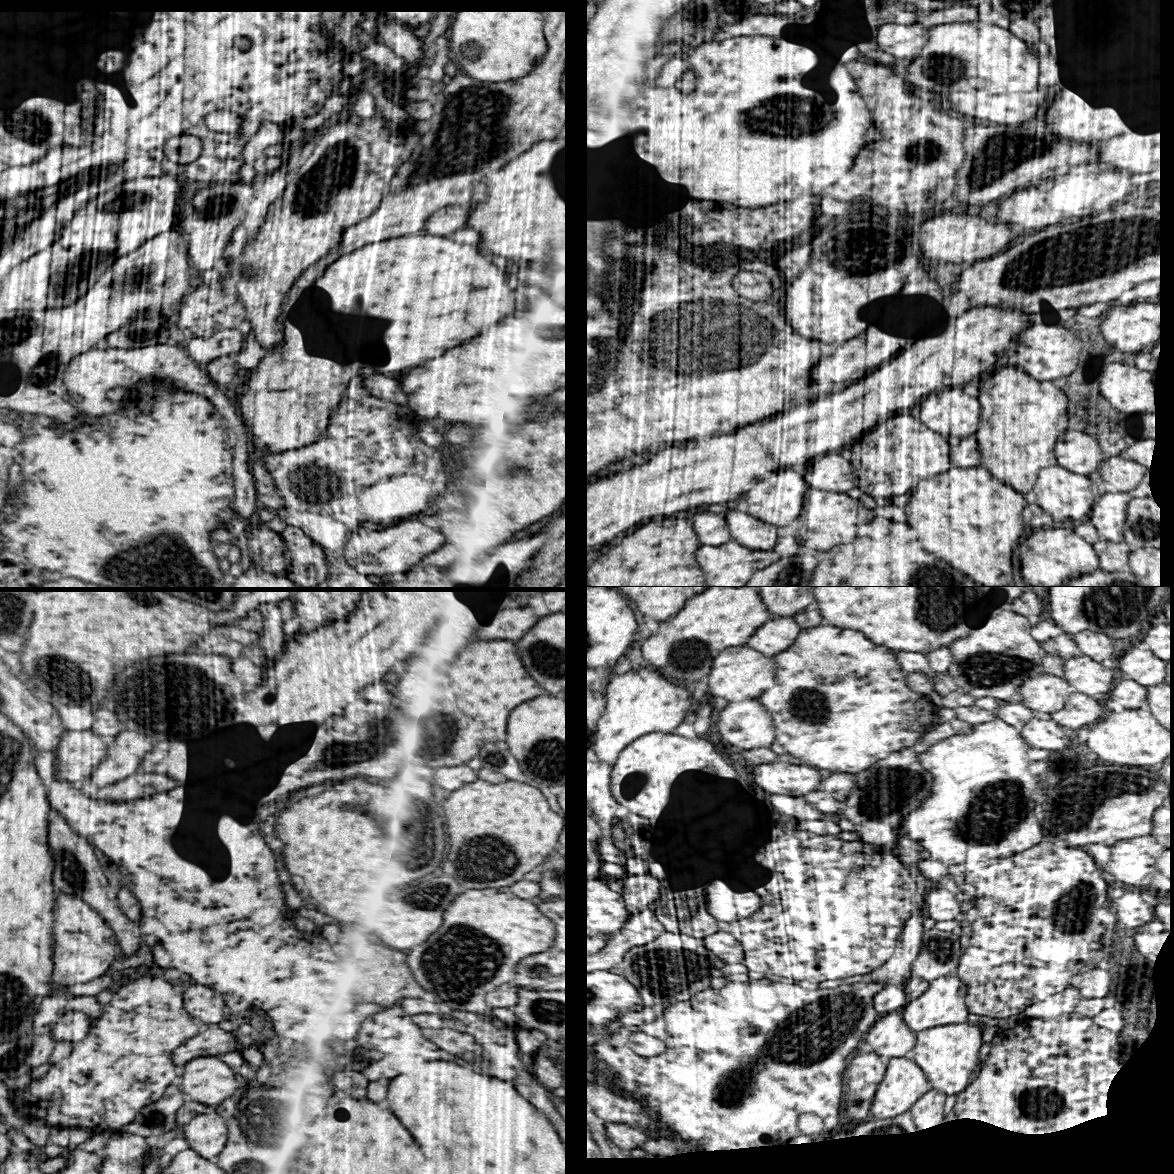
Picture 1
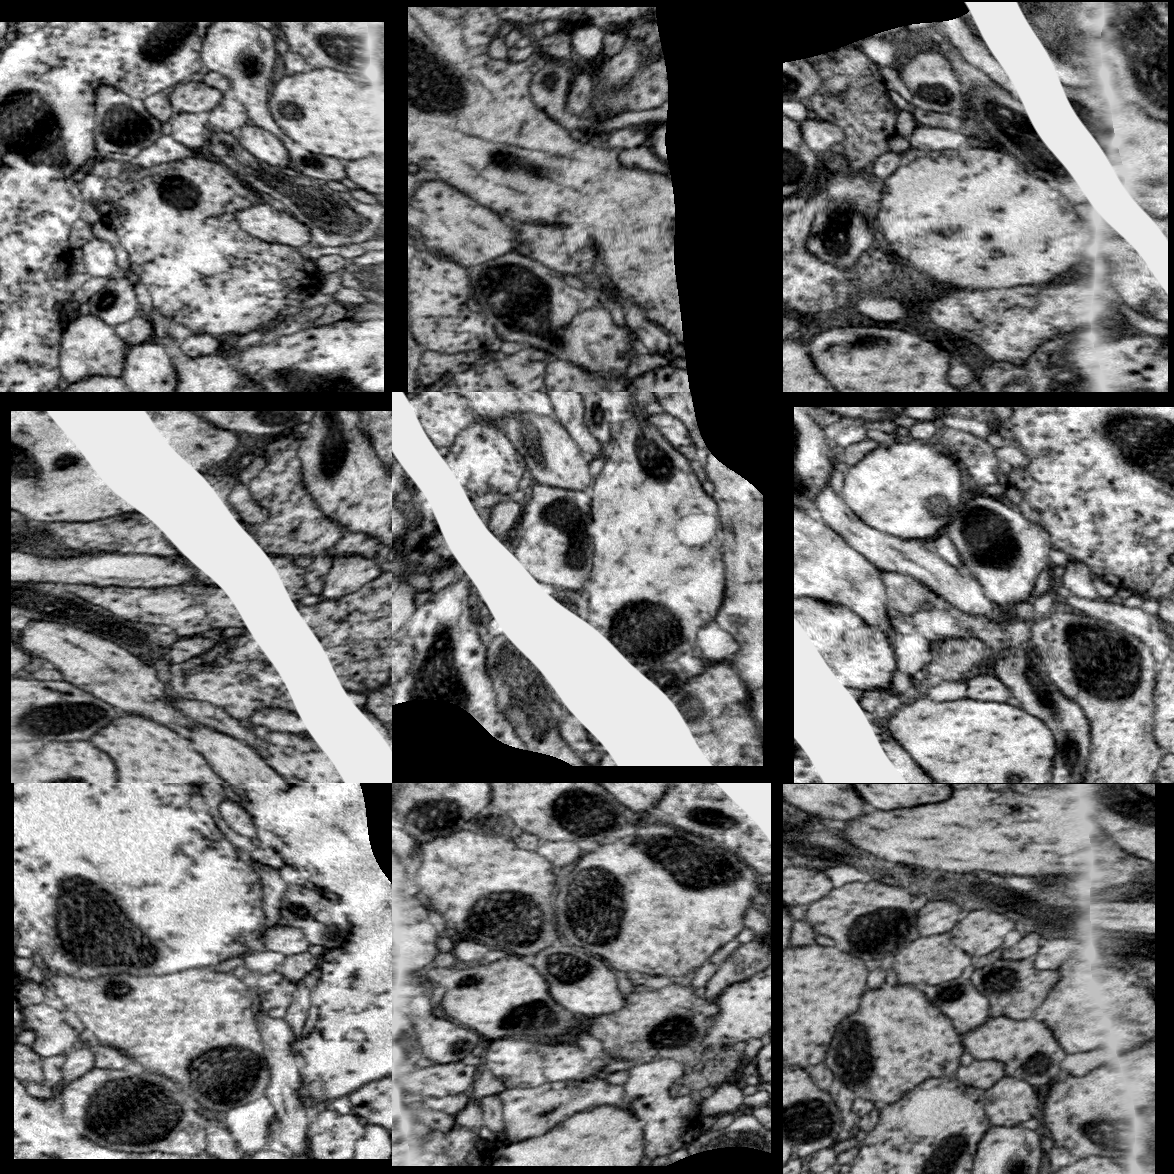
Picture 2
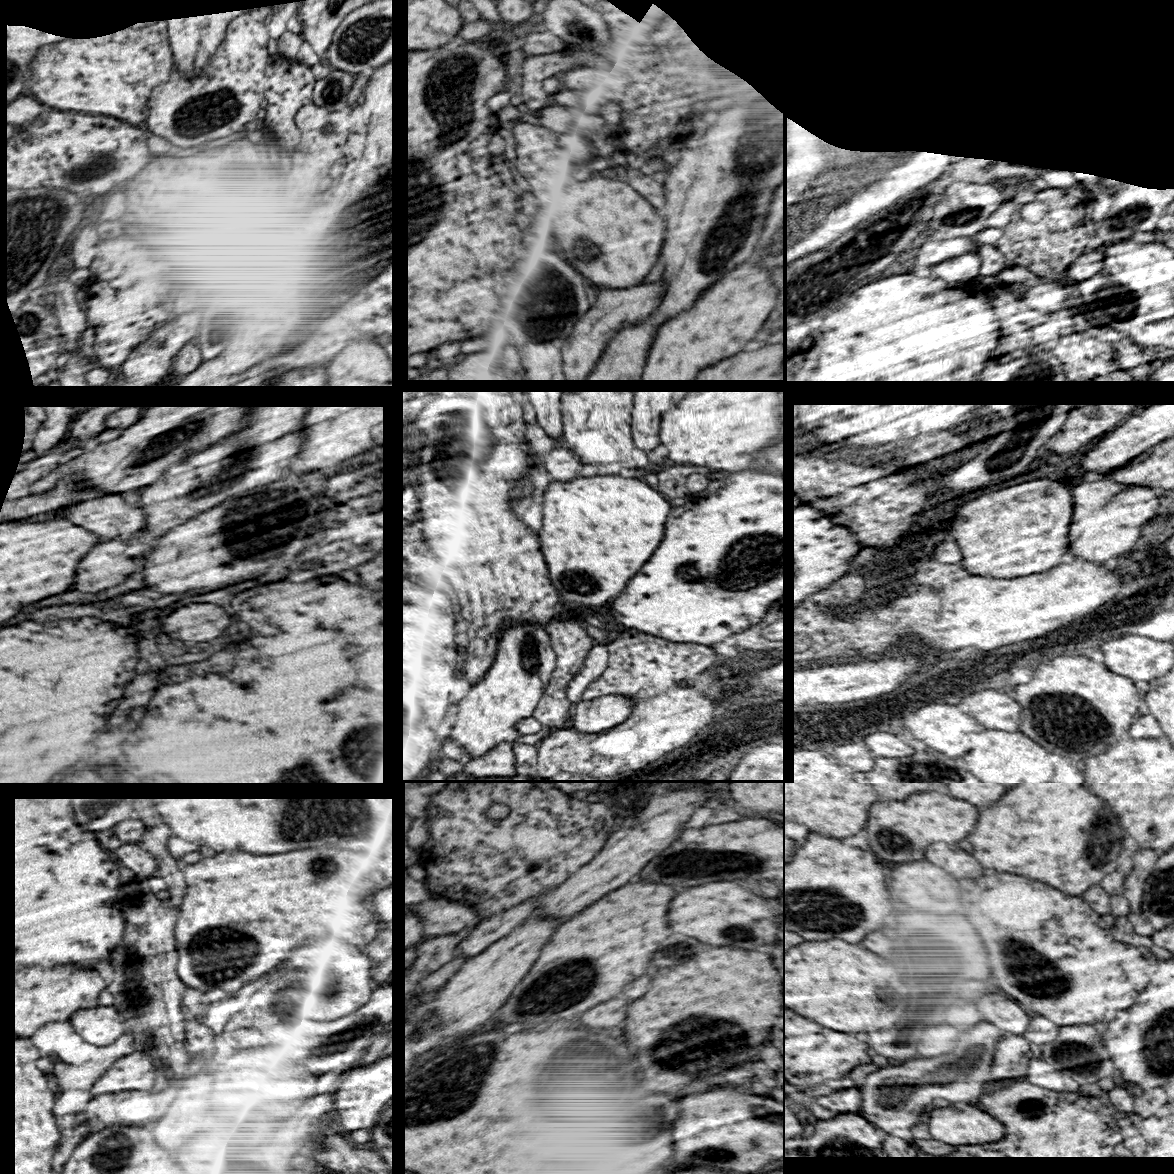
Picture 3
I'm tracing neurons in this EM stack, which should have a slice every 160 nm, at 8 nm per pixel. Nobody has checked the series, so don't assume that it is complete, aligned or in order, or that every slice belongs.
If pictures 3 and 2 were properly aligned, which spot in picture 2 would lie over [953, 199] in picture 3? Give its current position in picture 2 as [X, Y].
[932, 73]

